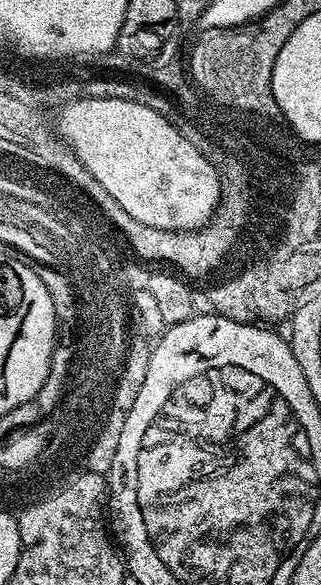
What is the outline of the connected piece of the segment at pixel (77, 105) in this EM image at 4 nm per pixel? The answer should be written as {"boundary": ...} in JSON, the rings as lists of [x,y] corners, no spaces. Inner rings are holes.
{"boundary":[[[74,99],[72,102],[65,102],[59,109],[60,116],[57,117],[56,123],[54,119],[54,127],[58,132],[59,138],[64,141],[75,152],[77,158],[80,159],[82,165],[97,179],[99,185],[102,185],[110,196],[122,205],[122,209],[134,217],[135,220],[140,221],[143,225],[152,226],[154,229],[172,230],[172,231],[199,231],[200,228],[206,227],[207,223],[211,221],[211,217],[215,214],[216,209],[220,203],[220,188],[221,178],[216,171],[216,167],[211,161],[199,152],[182,135],[178,133],[178,129],[170,121],[166,121],[166,117],[162,117],[162,113],[154,113],[154,109],[146,109],[146,105],[138,105],[134,101],[126,101],[125,99]]]}

